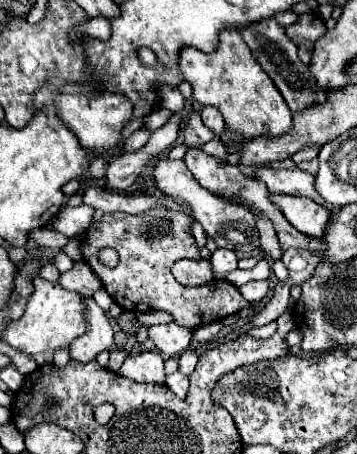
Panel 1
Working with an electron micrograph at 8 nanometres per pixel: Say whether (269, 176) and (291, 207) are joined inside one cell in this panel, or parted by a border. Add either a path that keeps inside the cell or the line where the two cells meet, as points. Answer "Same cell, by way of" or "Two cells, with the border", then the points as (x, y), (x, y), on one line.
Two cells, with the border (269, 193), (289, 194), (292, 196), (301, 197), (305, 196), (311, 198), (312, 200), (314, 200), (314, 202), (317, 202), (318, 204), (328, 206)

